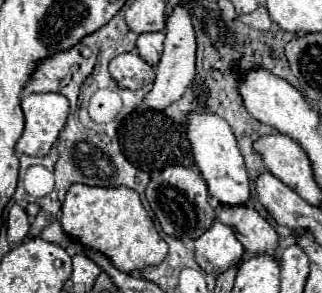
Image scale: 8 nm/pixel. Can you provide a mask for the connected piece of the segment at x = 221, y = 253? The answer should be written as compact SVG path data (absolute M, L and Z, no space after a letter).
M216 221L212 229L208 229L202 237L198 237L194 241L194 247L196 263L210 275L220 275L228 267L236 267L246 257L244 247L240 245L232 229L228 229L220 221Z

